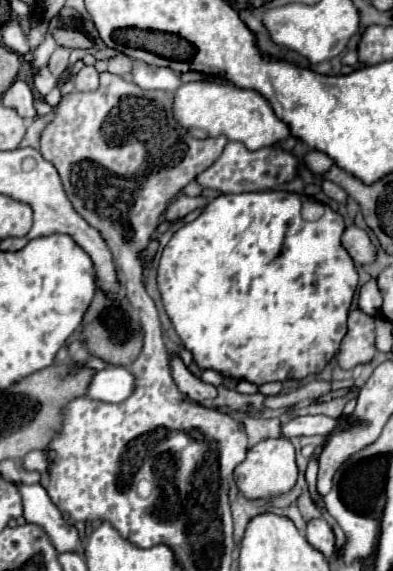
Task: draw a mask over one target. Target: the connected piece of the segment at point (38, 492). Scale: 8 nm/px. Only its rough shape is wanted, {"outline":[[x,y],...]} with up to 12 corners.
{"outline":[[20,485],[24,519],[40,525],[52,545],[82,553],[46,489]]}

